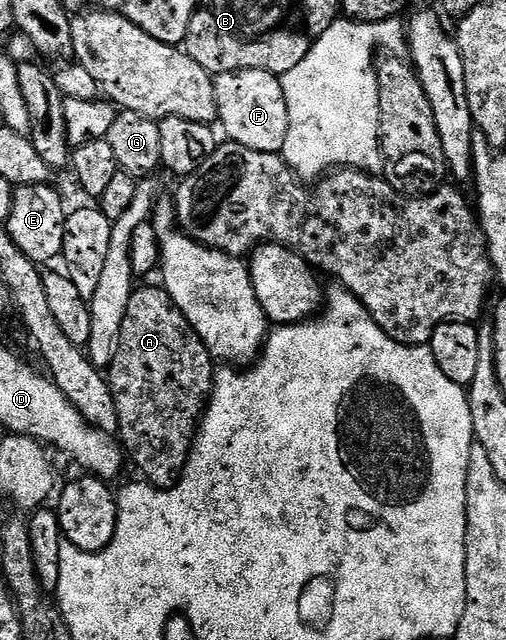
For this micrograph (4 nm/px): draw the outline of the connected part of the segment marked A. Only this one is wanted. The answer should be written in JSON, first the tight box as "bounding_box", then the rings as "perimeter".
{"bounding_box":[107,285,215,489],"perimeter":[[[154,285],[134,288],[107,376],[111,395],[115,399],[115,411],[119,411],[117,433],[128,460],[131,465],[133,461],[134,467],[145,476],[142,478],[148,484],[156,489],[169,489],[177,484],[185,470],[193,440],[197,437],[197,426],[201,423],[209,394],[213,392],[215,358],[199,339],[191,323],[187,323],[179,307],[175,307],[167,290]]]}

